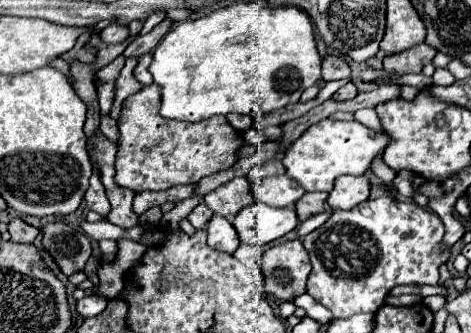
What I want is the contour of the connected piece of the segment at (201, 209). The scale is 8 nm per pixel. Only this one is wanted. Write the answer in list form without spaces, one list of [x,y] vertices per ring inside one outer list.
[[[200,203],[200,205],[188,215],[188,221],[190,221],[196,229],[206,229],[206,223],[210,221],[212,215],[214,215],[214,213],[212,213],[204,203]]]

